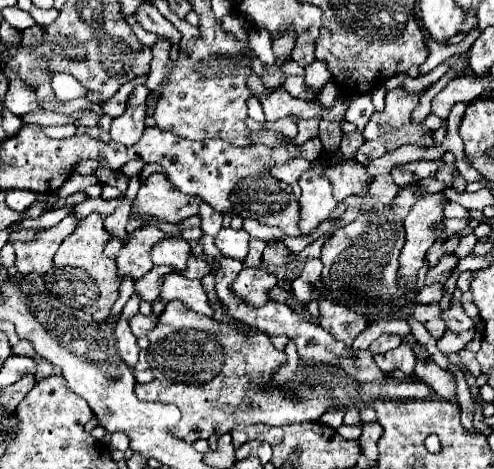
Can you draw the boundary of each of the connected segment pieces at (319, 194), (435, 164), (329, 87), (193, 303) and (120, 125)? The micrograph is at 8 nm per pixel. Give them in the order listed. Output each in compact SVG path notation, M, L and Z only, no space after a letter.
M320 157L310 163L310 169L302 173L298 185L302 189L300 197L300 219L298 219L298 229L302 235L310 235L324 219L328 219L338 201L332 195L332 183L318 173L316 169L330 167L328 157Z
M420 160L416 162L397 165L393 168L409 170L414 173L419 179L424 179L434 174L440 166L440 160L428 161Z
M329 81L319 92L318 102L326 108L331 108L338 97L338 88L333 81Z
M168 273L160 285L160 301L170 303L174 299L184 301L192 311L204 313L204 315L214 315L214 309L208 305L208 297L202 291L200 279L186 279L180 273Z
M144 85L136 87L132 91L132 97L128 99L128 109L124 115L116 117L112 121L112 129L110 129L110 137L116 143L122 143L126 147L134 145L136 141L140 141L146 125L146 97L148 97L148 89Z

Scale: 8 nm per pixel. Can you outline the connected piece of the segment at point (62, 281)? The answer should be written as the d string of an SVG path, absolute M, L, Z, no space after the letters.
M98 213L88 215L80 221L80 225L70 233L60 249L54 255L54 269L44 277L46 287L52 295L74 309L88 311L94 321L104 321L110 315L110 307L118 297L118 277L116 277L116 263L114 259L104 255L104 245L110 241L108 231L104 229L104 219Z

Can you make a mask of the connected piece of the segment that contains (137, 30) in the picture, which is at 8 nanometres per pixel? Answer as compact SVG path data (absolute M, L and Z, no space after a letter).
M138 23L132 26L132 30L138 37L138 40L148 47L152 47L157 41L157 37L154 34L142 29L142 27Z

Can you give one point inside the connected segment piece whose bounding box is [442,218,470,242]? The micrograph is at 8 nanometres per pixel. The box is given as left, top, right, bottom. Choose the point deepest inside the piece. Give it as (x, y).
(453, 226)

